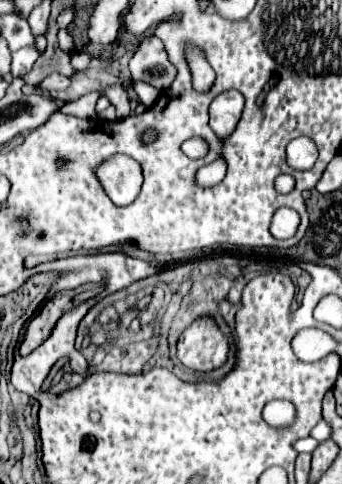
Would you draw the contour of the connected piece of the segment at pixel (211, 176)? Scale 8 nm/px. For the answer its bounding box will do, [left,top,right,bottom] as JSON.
[195,157,227,189]

